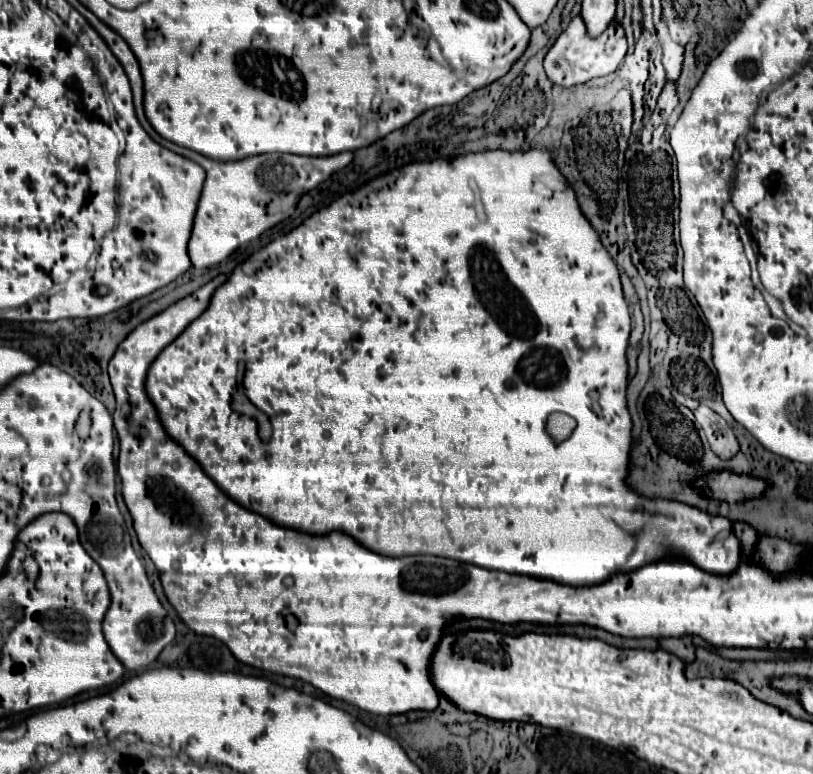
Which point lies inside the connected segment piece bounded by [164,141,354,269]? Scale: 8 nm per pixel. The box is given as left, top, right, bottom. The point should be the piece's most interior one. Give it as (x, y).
(241, 199)

